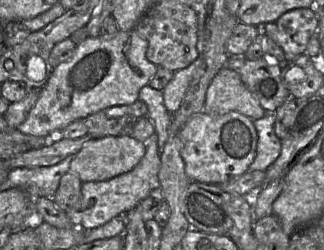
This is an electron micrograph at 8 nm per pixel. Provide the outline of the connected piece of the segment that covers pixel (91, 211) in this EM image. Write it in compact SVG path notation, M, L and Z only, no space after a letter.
M154 133L146 142L146 151L140 162L130 171L104 181L82 182L81 211L69 213L71 222L82 229L97 228L118 215L136 207L149 193L159 186L158 173L161 159L158 148L158 137Z

